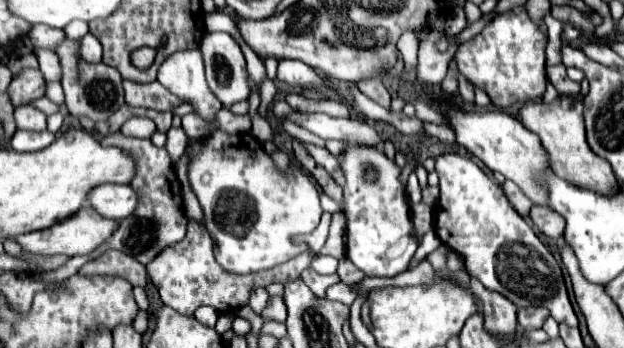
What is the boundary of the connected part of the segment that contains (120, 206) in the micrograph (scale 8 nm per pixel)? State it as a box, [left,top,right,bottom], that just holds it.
[88,184,138,220]

